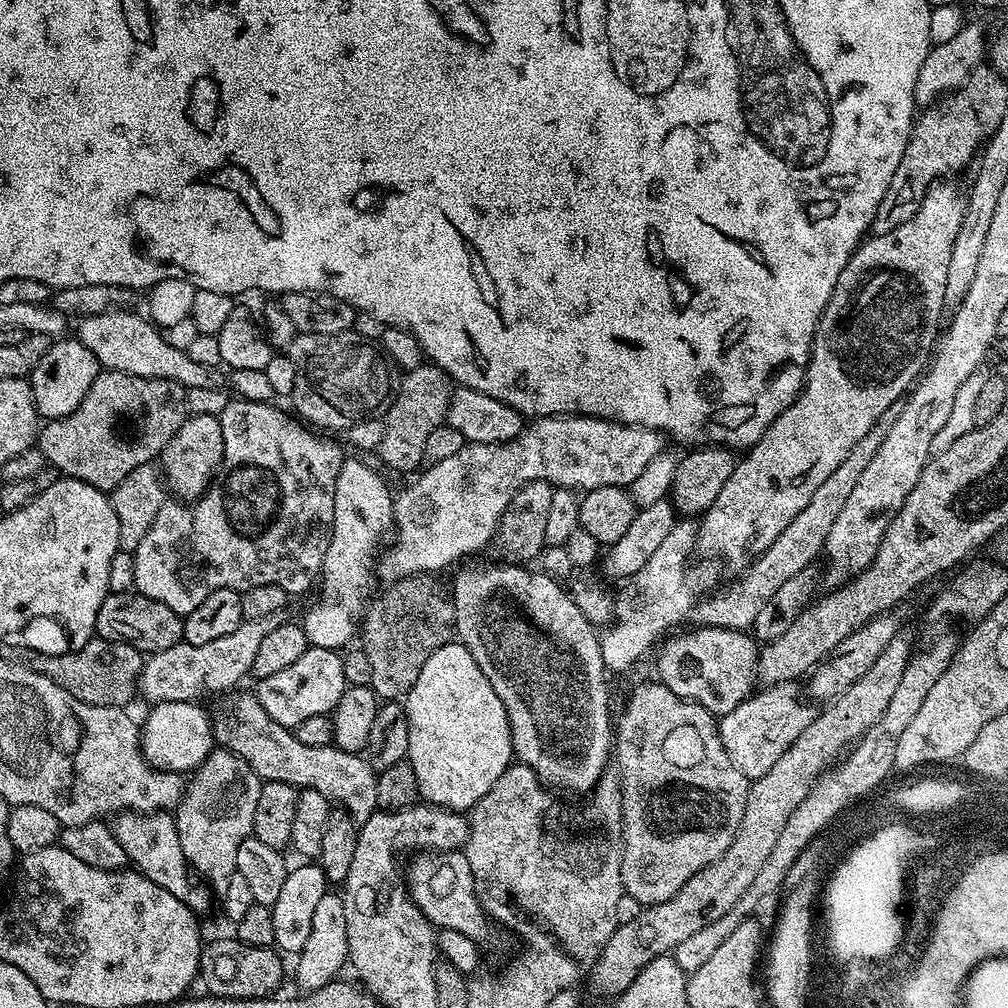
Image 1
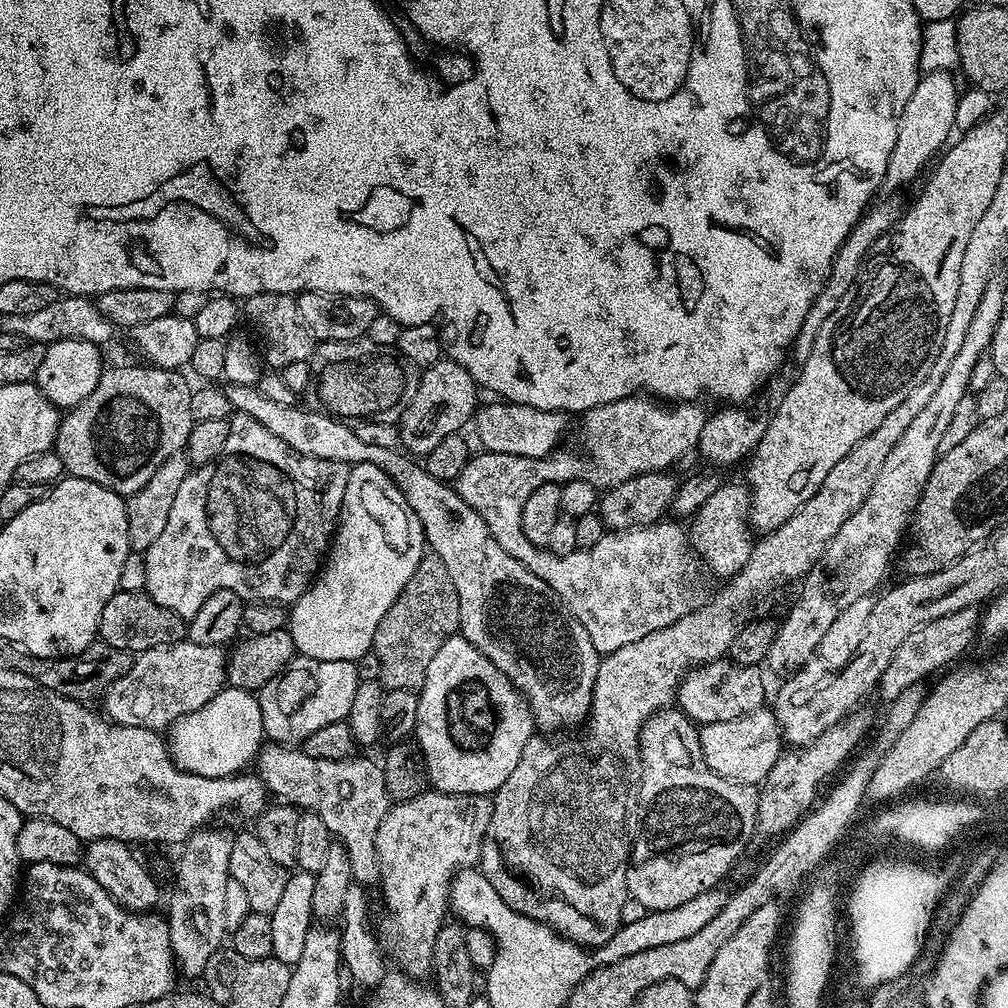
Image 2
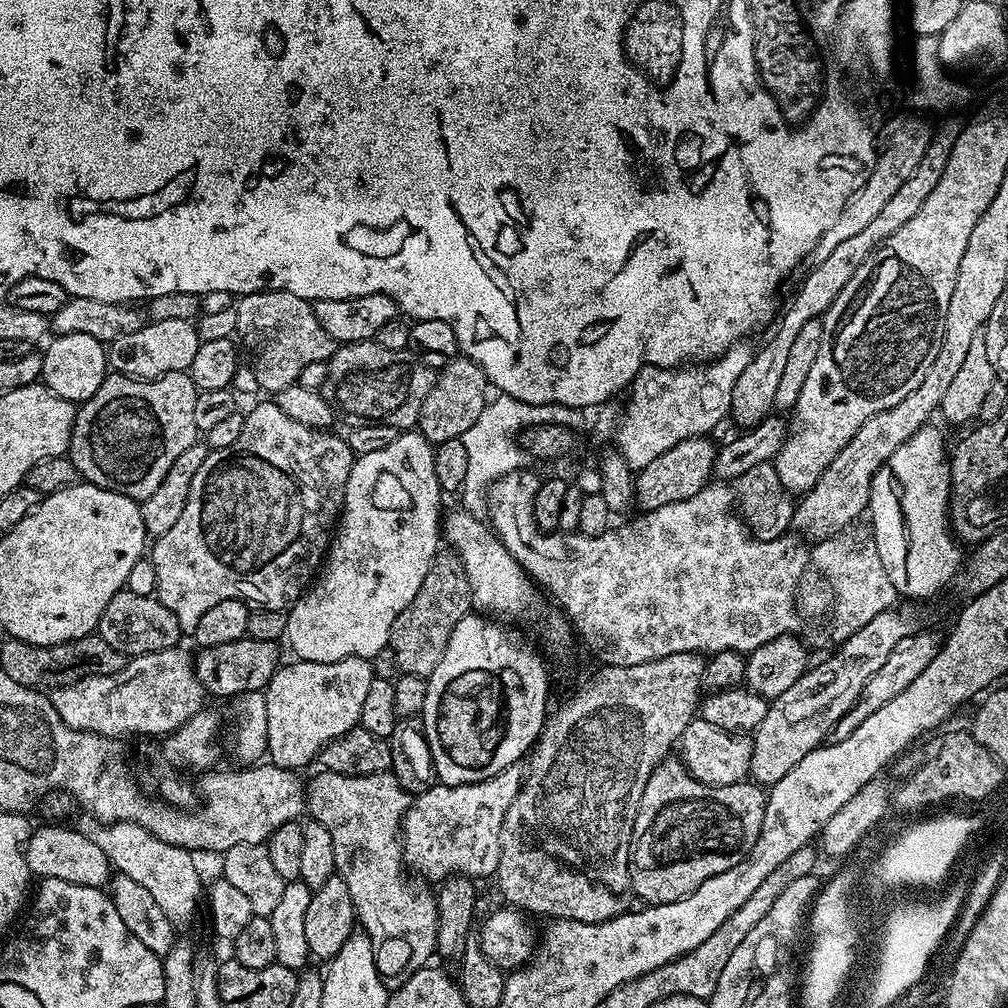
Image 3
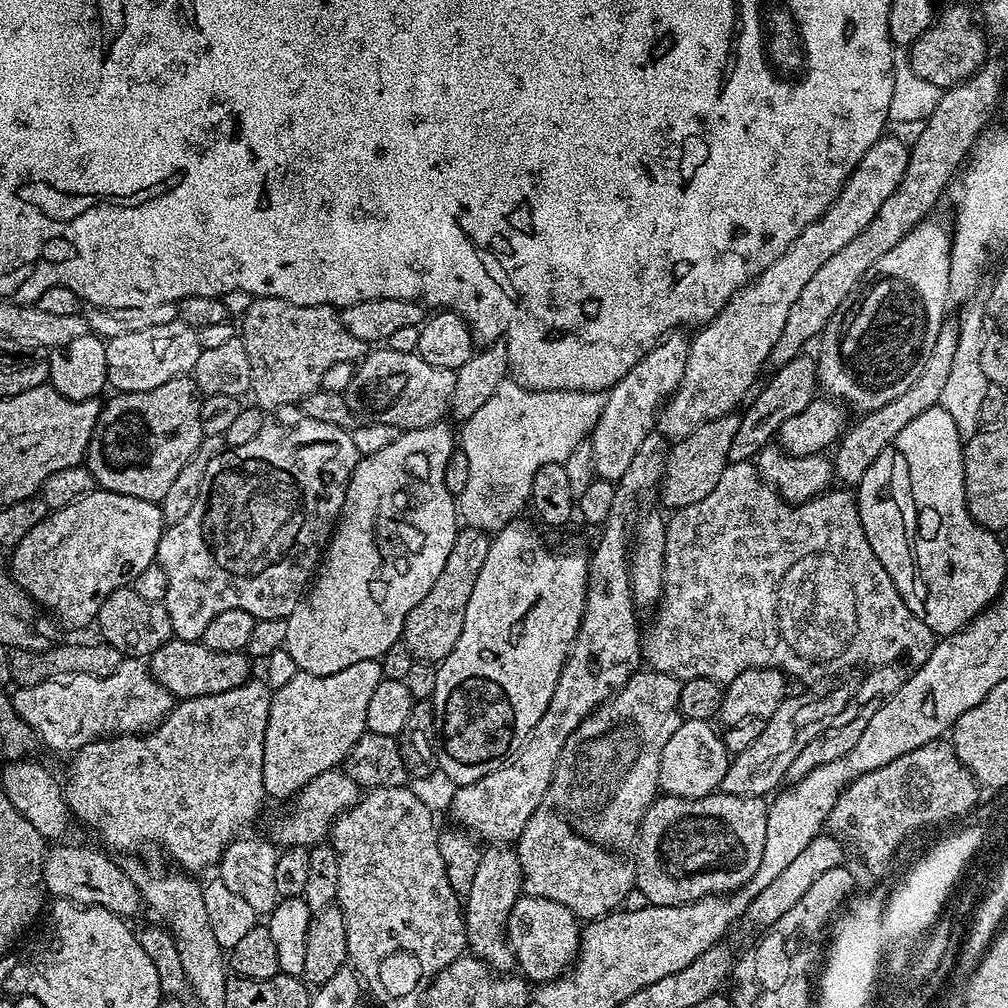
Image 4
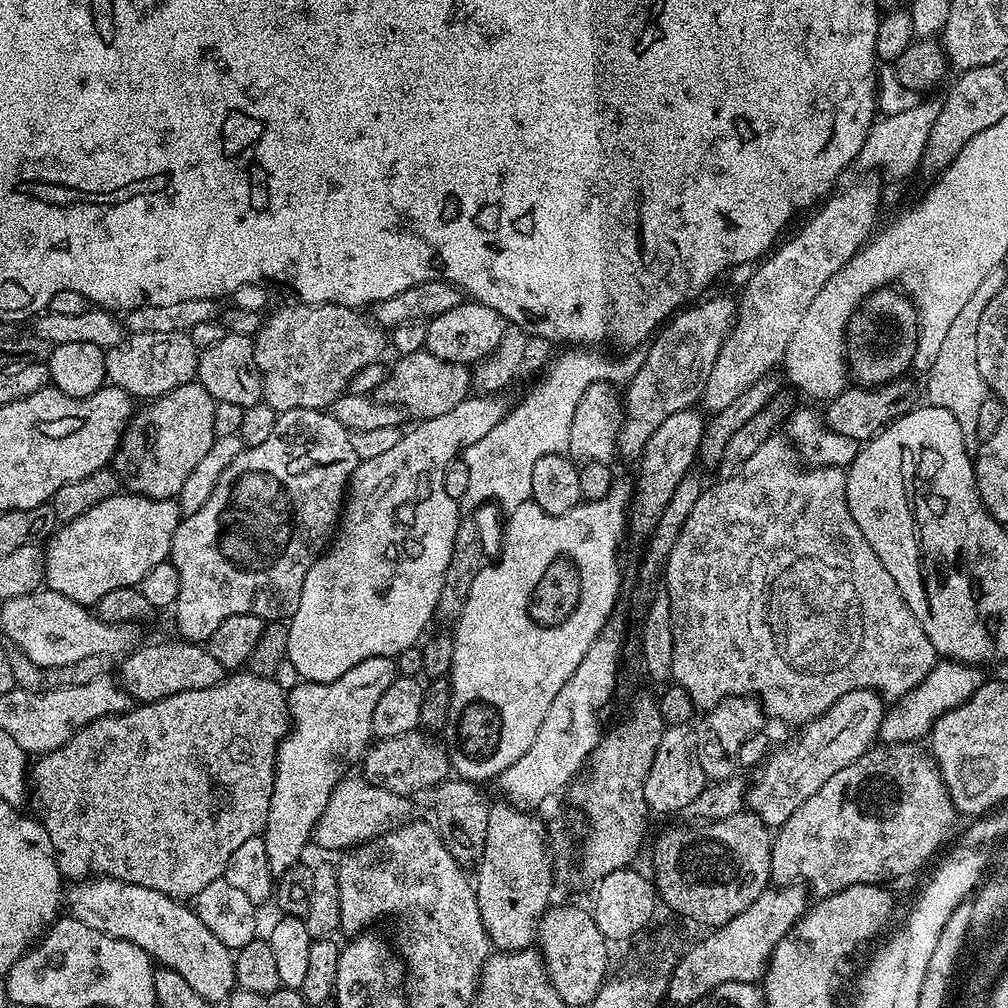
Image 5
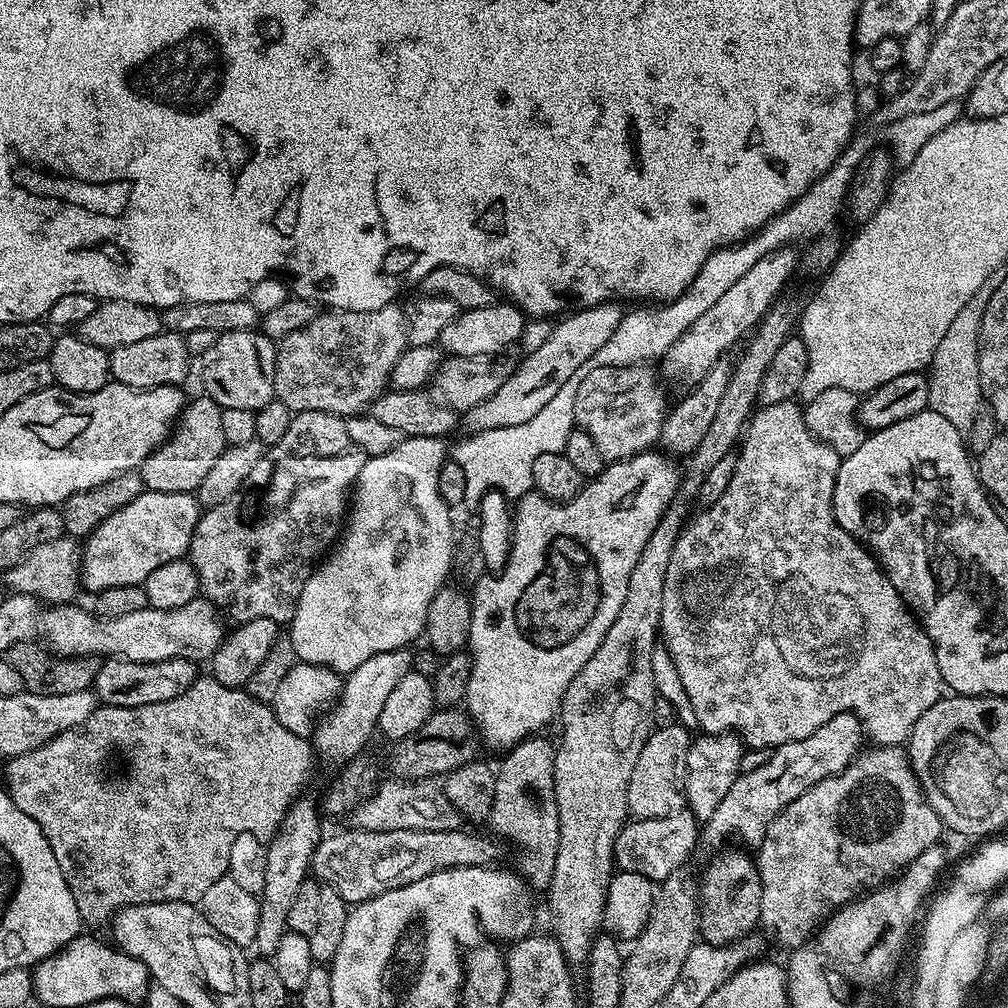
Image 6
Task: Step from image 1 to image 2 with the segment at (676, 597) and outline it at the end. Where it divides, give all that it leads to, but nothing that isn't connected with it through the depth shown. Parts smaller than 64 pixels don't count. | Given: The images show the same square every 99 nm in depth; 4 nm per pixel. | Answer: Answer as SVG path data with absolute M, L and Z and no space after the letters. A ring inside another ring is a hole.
M724 482L721 483L718 490L714 490L714 494L710 494L710 498L706 498L706 502L702 502L702 506L696 511L695 517L691 521L692 528L690 524L690 544L699 553L702 560L702 555L704 555L704 560L714 575L730 578L734 574L738 574L738 570L742 570L742 566L746 566L754 543L754 532L750 527L751 506L752 498L747 483L728 484L728 482Z

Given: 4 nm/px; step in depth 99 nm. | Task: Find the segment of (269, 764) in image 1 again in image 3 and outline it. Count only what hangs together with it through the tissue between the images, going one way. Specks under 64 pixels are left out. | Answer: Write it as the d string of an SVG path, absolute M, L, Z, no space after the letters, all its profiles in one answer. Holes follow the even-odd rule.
M323 770L317 773L317 776L312 781L309 779L306 784L306 812L311 819L326 826L330 838L334 838L336 875L342 878L342 882L346 882L346 890L350 890L350 902L354 902L359 927L370 938L370 946L374 950L376 969L385 978L400 978L415 969L425 967L431 961L428 959L436 952L438 910L436 892L423 888L428 886L409 875L404 863L400 835L404 816L408 813L410 794L390 770L361 776L334 774Z

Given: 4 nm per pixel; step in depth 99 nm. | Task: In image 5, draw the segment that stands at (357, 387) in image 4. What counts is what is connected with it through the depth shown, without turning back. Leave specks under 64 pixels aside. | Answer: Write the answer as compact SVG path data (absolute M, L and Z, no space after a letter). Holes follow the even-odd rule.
M421 350L409 356L400 356L397 364L385 375L378 390L379 399L386 404L403 406L409 417L417 421L438 418L438 414L450 414L458 402L468 399L473 391L472 368L466 364L442 362L434 358L427 350Z

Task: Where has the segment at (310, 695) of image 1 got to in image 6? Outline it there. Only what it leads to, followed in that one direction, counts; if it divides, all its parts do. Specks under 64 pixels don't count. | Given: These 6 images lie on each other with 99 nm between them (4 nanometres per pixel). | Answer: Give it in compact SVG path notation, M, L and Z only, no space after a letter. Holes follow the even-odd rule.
M408 648L390 650L382 654L374 654L374 658L366 658L362 666L347 673L339 699L332 704L328 717L317 723L314 728L314 748L328 760L350 760L368 744L372 732L377 731L382 714L382 706L386 706L386 697L412 671L413 653ZM301 799L284 817L284 823L280 826L280 831L267 841L268 857L266 858L266 886L260 891L258 897L260 901L260 921L258 922L258 934L256 935L255 951L264 958L271 958L278 950L278 942L282 942L285 932L288 931L288 919L290 918L290 906L294 906L294 897L298 890L309 879L312 867L312 855L319 846L322 839L320 832L320 812L310 801Z

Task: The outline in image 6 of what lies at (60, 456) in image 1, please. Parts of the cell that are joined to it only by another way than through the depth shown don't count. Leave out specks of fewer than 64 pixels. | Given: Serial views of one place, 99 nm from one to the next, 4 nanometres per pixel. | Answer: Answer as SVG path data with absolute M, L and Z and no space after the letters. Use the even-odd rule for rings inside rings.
M207 394L197 400L189 399L178 421L178 427L168 439L144 460L142 475L144 486L150 492L195 493L202 480L214 467L214 462L223 454L226 438L222 434L222 408Z

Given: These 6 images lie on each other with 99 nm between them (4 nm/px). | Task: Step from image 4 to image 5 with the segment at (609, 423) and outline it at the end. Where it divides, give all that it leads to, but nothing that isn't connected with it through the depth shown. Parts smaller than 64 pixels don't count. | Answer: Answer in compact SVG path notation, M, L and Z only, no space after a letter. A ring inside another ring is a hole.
M711 296L677 312L647 345L642 368L626 385L622 396L622 423L616 439L621 457L639 457L646 438L658 430L661 422L666 422L670 414L693 407L703 397L704 383L718 358L718 350L732 330L738 307L733 297L731 300L728 296Z

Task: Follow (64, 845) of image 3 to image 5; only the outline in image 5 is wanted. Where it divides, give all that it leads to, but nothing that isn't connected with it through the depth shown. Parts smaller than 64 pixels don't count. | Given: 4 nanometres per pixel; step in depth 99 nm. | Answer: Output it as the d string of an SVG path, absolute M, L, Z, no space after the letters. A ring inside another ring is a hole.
M94 876L67 885L66 908L77 920L86 922L90 930L102 930L102 934L130 942L152 957L157 965L182 974L190 990L198 990L198 994L214 1006L223 1005L236 988L233 949L218 942L218 938L202 926L202 918L198 918L196 911L173 896L109 876Z

